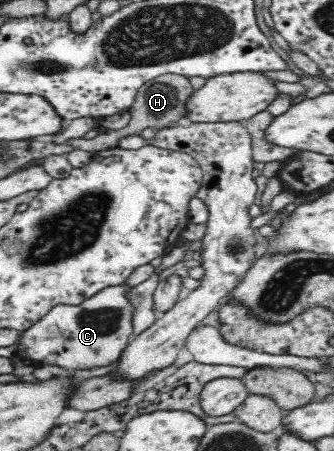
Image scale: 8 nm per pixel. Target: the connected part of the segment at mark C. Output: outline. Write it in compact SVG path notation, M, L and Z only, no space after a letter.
M129 285L107 287L78 305L55 305L39 322L21 334L17 355L35 368L59 366L67 370L91 370L113 364L135 337L133 305L127 299L129 290Z

